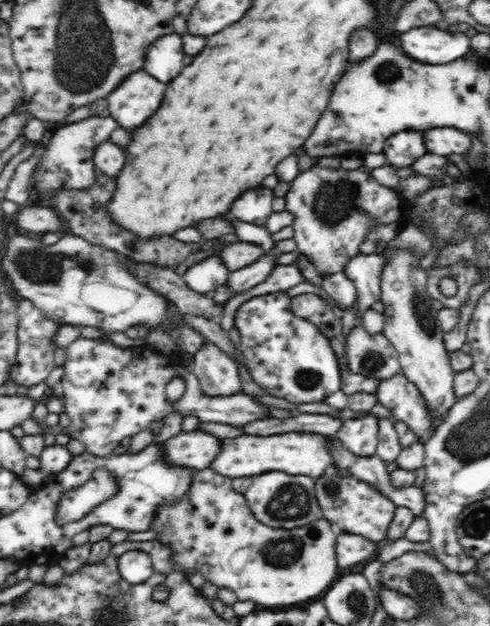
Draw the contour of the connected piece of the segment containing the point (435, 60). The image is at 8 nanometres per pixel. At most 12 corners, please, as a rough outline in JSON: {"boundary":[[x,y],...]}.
{"boundary":[[443,25],[408,30],[400,44],[428,65],[471,52],[464,32]]}

